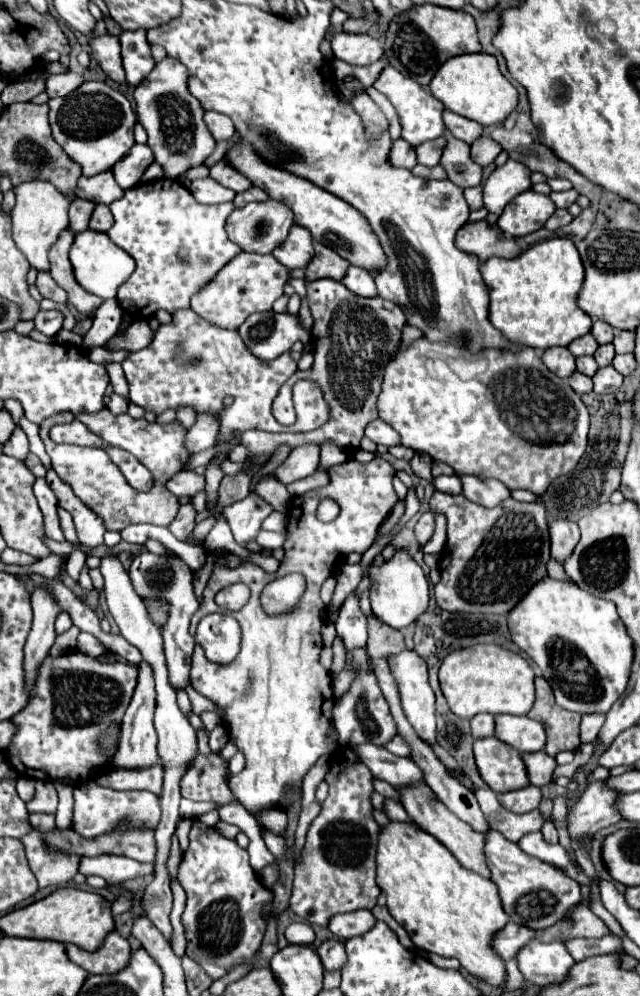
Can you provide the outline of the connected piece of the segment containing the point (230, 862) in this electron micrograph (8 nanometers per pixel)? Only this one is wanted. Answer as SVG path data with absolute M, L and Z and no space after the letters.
M194 820L192 824L190 846L184 852L182 864L178 868L178 880L186 892L186 910L182 914L182 926L186 930L188 940L186 954L194 962L198 962L212 980L218 980L224 974L228 974L234 966L244 964L258 952L268 922L266 918L262 918L262 908L274 902L274 892L260 884L260 878L254 874L248 862L248 852L240 848L236 840L224 838L214 828L200 824L200 820Z

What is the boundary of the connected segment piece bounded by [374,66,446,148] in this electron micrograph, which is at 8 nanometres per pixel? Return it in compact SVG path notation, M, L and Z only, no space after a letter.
M386 66L382 70L382 74L378 76L378 80L374 82L374 88L380 90L382 94L386 94L386 98L392 102L392 106L396 108L396 112L400 116L400 122L402 122L402 138L408 140L414 148L428 142L428 140L436 140L444 134L444 130L446 130L446 126L442 122L444 106L420 84L402 76L398 70Z

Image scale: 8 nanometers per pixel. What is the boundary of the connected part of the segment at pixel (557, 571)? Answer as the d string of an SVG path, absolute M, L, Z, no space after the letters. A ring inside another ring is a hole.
M550 559L548 561L548 564L546 564L546 568L547 568L548 575L550 577L557 579L557 580L570 581L570 578L565 573L563 566L560 563L556 562L555 560Z

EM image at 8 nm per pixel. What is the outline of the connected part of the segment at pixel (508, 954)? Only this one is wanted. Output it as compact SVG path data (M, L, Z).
M508 922L506 928L502 928L502 932L498 932L498 936L494 936L494 950L502 956L502 960L510 960L510 958L514 958L534 936L536 936L534 930L530 930L530 928L522 926L522 924Z

